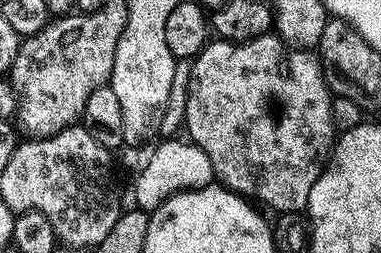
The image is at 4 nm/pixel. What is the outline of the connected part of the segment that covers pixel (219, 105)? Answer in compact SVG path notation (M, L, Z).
M266 34L240 42L214 39L206 43L191 64L183 127L186 133L189 131L188 139L207 154L216 179L224 187L239 196L270 204L277 214L304 213L308 209L311 186L315 186L321 177L335 143L331 114L333 96L320 59L311 55L308 51L290 47L277 34Z

